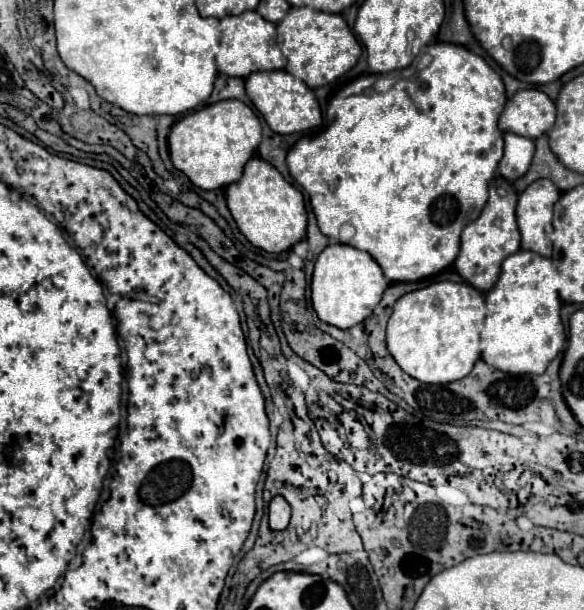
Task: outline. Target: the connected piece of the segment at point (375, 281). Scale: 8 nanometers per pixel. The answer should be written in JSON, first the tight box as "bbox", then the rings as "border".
{"bbox":[311,242,389,330],"border":[[[333,242],[319,254],[315,262],[315,272],[311,280],[313,310],[325,324],[347,330],[363,322],[373,312],[373,308],[381,302],[387,286],[389,282],[383,276],[379,264],[375,264],[375,260],[367,252]]]}

